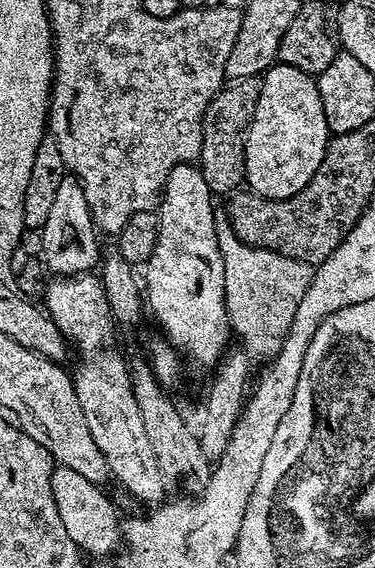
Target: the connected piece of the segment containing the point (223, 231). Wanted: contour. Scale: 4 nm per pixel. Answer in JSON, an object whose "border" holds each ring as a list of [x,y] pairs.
{"border":[[[223,214],[216,215],[215,237],[221,250],[221,262],[225,266],[225,294],[229,298],[227,321],[231,324],[232,333],[236,337],[243,336],[241,347],[248,357],[260,356],[263,362],[270,361],[281,350],[299,299],[307,289],[308,265],[241,243]]]}

